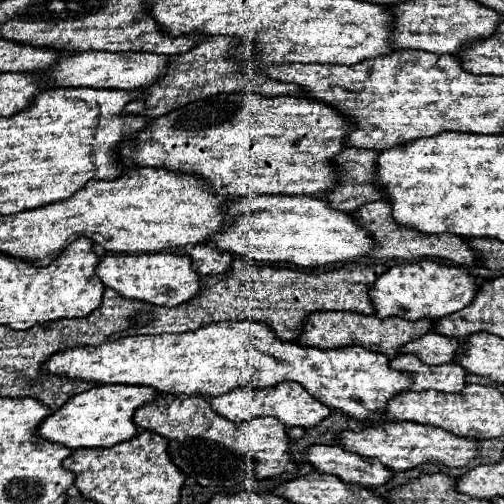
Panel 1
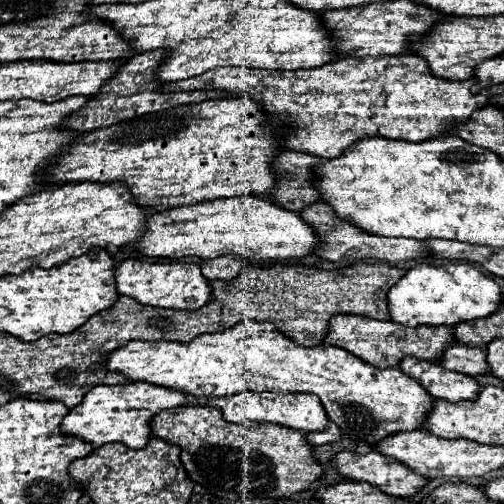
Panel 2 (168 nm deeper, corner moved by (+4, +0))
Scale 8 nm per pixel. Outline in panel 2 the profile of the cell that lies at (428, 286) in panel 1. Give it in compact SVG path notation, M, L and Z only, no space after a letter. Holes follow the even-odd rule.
M420 263L408 269L408 273L388 291L390 321L418 327L418 325L456 325L460 321L480 319L494 313L502 301L500 285L482 275L478 267L468 263L430 265Z

